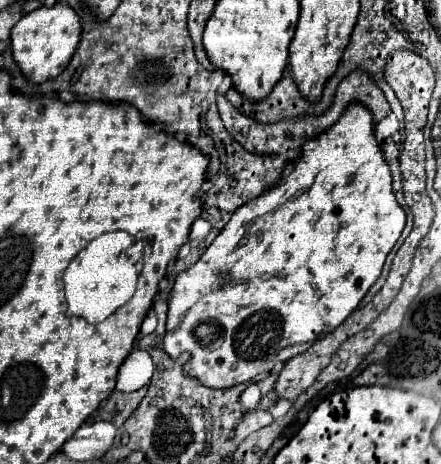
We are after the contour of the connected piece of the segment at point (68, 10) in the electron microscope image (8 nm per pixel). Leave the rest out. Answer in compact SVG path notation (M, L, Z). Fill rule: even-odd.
M57 2L51 8L37 8L35 12L23 16L11 32L11 52L15 64L25 74L31 84L41 84L45 80L57 78L69 64L81 38L81 24L71 6Z

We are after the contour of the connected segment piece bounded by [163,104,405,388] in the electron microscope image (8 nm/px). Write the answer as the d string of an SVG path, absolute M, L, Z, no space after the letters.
M351 104L343 112L343 116L337 124L333 124L321 136L307 140L303 144L301 158L293 164L293 172L287 176L287 180L281 180L275 188L267 190L259 198L237 208L235 214L231 216L231 220L225 224L223 232L205 250L205 254L191 268L177 274L173 290L167 296L169 312L167 312L167 332L163 336L163 350L181 364L185 376L195 378L199 384L205 384L209 388L229 388L229 386L253 380L261 372L271 372L275 364L287 362L289 358L293 358L297 354L297 344L313 344L317 338L333 332L359 306L361 298L367 294L367 290L379 278L385 258L393 250L403 228L405 228L405 212L393 196L391 172L389 172L383 152L375 140L373 116L365 106Z

